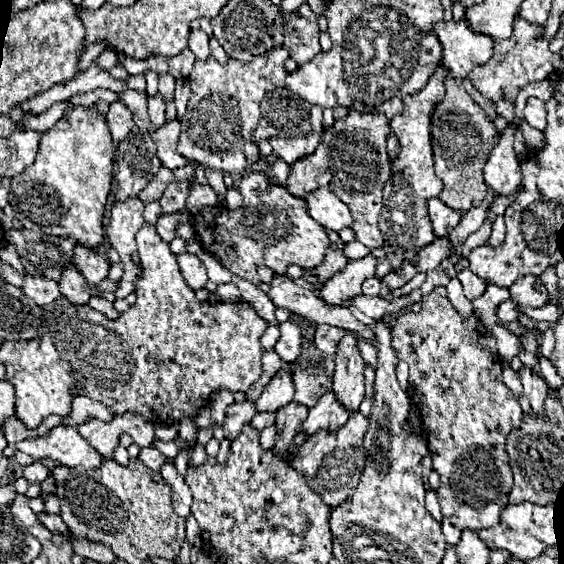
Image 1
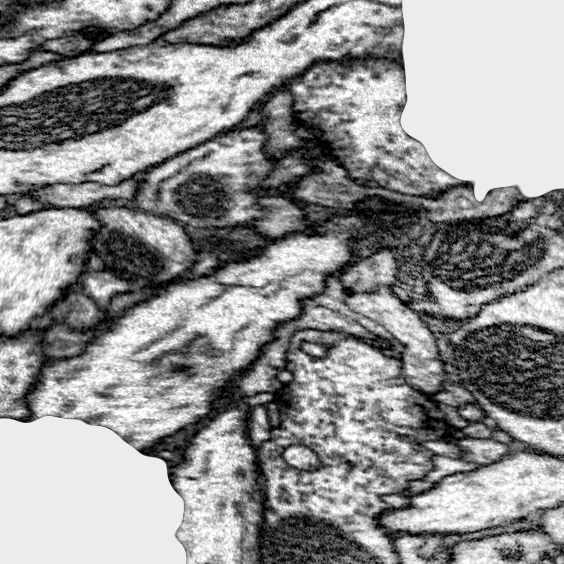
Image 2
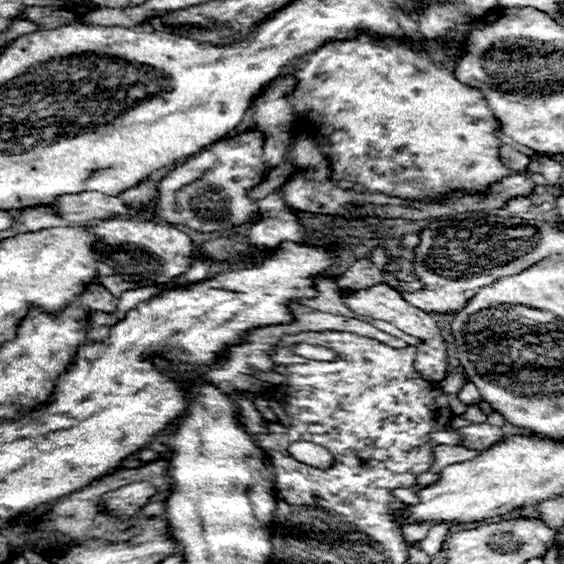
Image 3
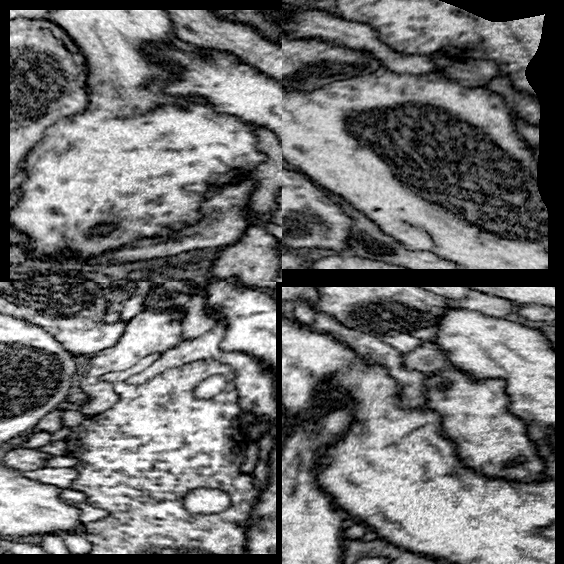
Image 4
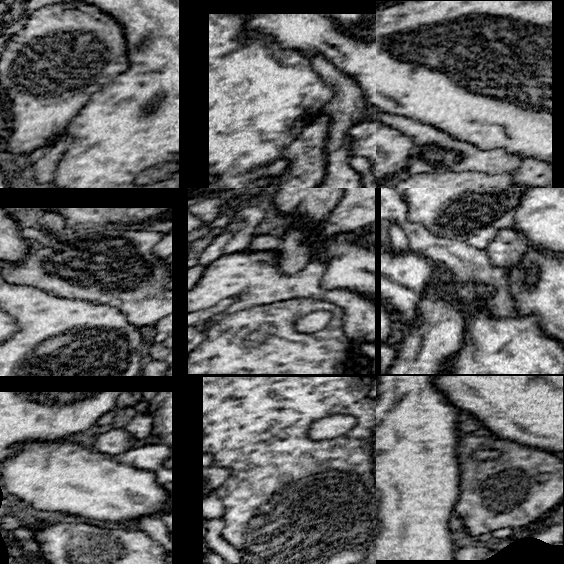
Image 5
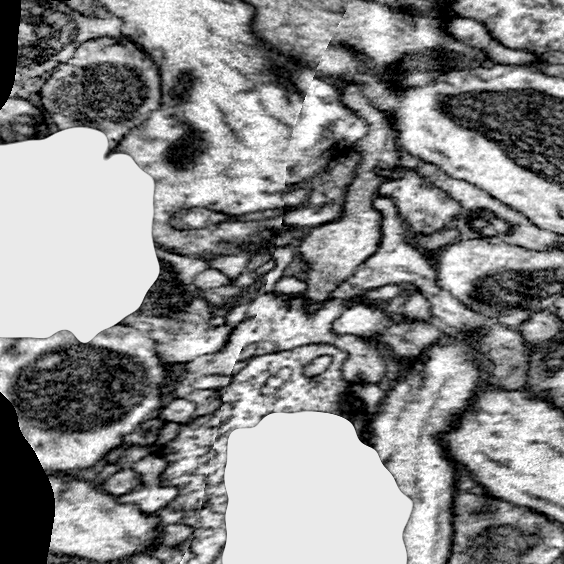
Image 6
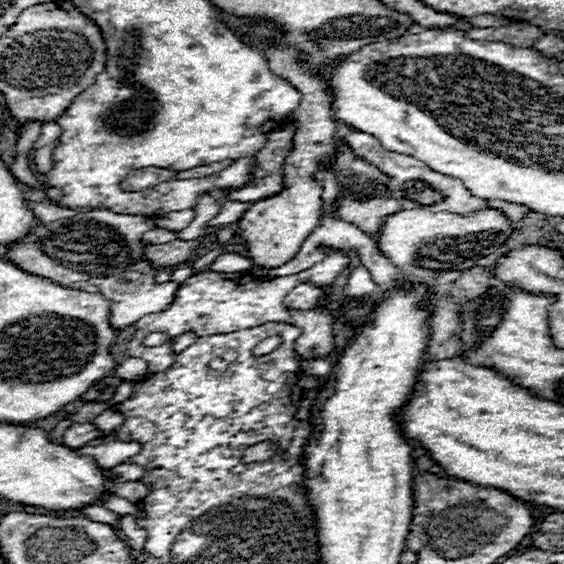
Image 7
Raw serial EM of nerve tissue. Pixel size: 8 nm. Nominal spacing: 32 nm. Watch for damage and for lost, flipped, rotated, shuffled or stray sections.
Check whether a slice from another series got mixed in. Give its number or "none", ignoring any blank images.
1

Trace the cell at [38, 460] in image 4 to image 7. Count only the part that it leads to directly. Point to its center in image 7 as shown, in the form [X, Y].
[80, 435]

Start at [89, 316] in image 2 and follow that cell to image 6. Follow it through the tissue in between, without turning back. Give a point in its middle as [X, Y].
[543, 327]

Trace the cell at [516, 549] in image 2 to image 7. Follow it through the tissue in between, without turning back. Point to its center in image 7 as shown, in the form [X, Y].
[75, 560]

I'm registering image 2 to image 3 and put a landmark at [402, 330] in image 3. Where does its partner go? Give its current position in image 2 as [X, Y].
[391, 332]

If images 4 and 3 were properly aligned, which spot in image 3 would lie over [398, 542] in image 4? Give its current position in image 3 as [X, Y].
[97, 477]

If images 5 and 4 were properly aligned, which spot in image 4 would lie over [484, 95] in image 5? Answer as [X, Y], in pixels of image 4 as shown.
[414, 195]

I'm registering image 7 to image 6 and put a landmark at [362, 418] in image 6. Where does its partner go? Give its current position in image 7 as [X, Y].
[311, 398]

